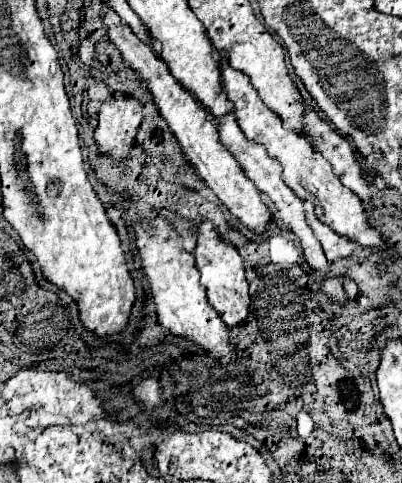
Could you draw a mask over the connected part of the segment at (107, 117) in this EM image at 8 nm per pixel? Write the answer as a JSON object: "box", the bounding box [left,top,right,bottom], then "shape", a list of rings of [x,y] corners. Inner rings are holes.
{"box":[94,96,142,160],"shape":[[[112,96],[100,108],[94,140],[100,156],[124,160],[134,146],[134,138],[142,124],[142,104],[130,96]]]}

